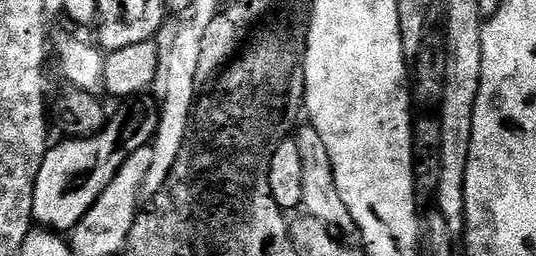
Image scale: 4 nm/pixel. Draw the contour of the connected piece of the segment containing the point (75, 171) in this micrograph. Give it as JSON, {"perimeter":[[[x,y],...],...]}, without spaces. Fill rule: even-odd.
{"perimeter":[[[135,98],[127,105],[128,108],[120,110],[116,116],[112,115],[106,122],[106,127],[100,129],[95,136],[87,136],[83,140],[74,138],[64,139],[64,144],[48,147],[47,157],[41,162],[41,170],[37,174],[35,183],[35,193],[33,194],[33,220],[36,225],[42,226],[47,230],[54,230],[59,234],[70,233],[76,224],[89,214],[89,210],[101,198],[105,186],[113,182],[117,170],[137,150],[148,147],[155,139],[155,131],[159,125],[159,104],[154,99]]]}

